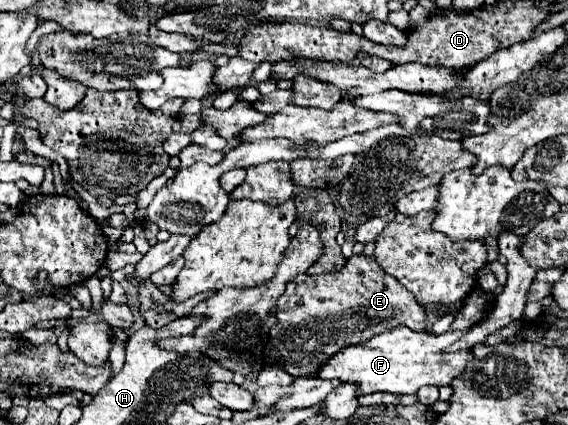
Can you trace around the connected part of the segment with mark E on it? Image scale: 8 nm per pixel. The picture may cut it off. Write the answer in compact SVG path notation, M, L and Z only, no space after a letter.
M353 254L339 272L331 274L299 274L295 280L287 284L285 294L277 300L277 324L269 332L269 340L265 344L265 368L279 366L289 372L293 378L315 378L319 368L327 364L331 356L335 356L341 348L367 342L373 336L393 330L397 326L407 326L413 330L423 330L425 316L423 306L403 288L393 276L385 274L383 268L377 264L375 256Z

